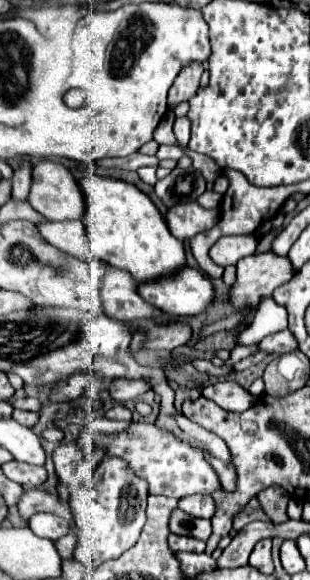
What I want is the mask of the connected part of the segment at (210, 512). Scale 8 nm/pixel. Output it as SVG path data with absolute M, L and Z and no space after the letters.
M191 495L183 501L179 501L179 509L185 511L189 517L199 517L199 519L211 519L215 515L215 501L207 495Z

